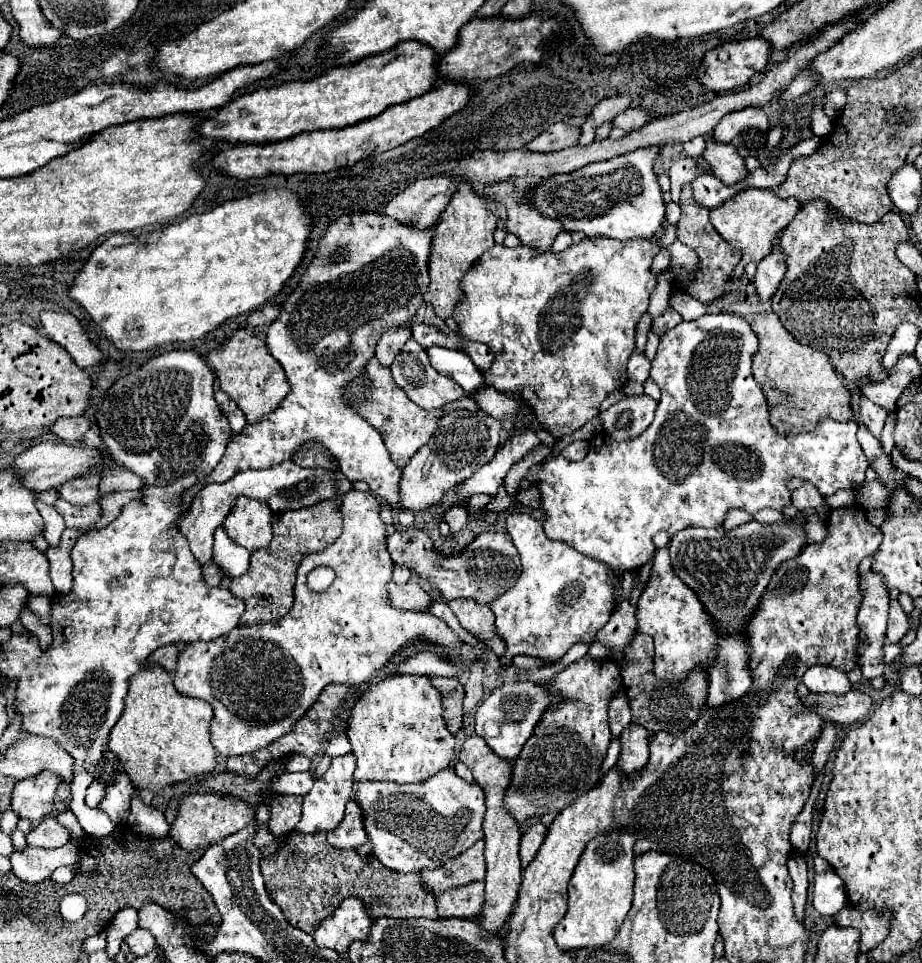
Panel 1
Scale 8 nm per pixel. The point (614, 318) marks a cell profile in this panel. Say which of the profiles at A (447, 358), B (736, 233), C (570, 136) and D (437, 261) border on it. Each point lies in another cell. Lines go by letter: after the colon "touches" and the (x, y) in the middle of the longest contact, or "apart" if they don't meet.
A: touches (483, 376)
B: apart
C: apart
D: touches (463, 276)

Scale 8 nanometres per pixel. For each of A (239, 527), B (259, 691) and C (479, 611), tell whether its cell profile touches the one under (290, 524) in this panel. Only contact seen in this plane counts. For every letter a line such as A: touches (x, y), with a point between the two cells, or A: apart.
A: touches (271, 537)
B: touches (298, 566)
C: apart

